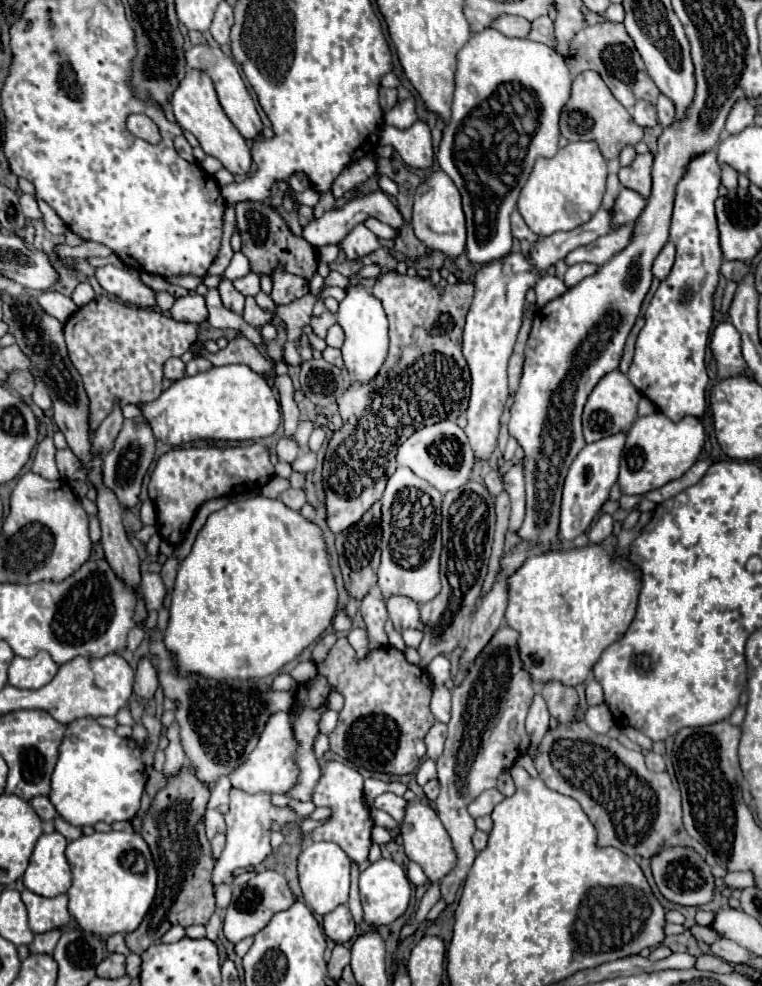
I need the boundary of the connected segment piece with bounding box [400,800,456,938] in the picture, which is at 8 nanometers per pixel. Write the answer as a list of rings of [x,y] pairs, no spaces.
[[[412,800],[410,806],[408,806],[408,810],[406,810],[406,818],[404,818],[404,824],[402,824],[402,838],[404,838],[406,856],[408,856],[412,862],[420,864],[422,870],[424,870],[424,874],[430,878],[428,892],[424,894],[424,898],[422,898],[422,902],[420,902],[420,908],[418,908],[414,920],[412,920],[410,924],[406,924],[406,926],[402,928],[402,932],[400,932],[400,938],[406,938],[406,936],[410,936],[410,934],[418,928],[418,924],[420,924],[422,920],[426,919],[429,910],[436,904],[440,880],[442,880],[448,872],[452,872],[454,866],[456,866],[456,852],[454,852],[454,848],[452,848],[452,840],[450,840],[446,828],[442,826],[438,814],[436,814],[428,804],[418,802],[418,800]]]

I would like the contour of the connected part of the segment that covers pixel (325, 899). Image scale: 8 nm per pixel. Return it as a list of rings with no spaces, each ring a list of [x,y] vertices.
[[[310,842],[304,844],[298,854],[298,882],[304,894],[304,902],[316,912],[326,914],[332,912],[338,904],[348,902],[350,890],[350,858],[348,854],[334,842]]]

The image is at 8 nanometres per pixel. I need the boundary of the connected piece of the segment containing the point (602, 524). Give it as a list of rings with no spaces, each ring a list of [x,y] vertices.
[[[602,514],[596,524],[588,530],[588,538],[590,538],[590,544],[600,544],[604,538],[608,538],[612,534],[612,516],[610,514]]]

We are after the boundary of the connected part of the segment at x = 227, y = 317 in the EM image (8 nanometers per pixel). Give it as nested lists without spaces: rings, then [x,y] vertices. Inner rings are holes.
[[[210,288],[206,294],[206,308],[208,308],[208,320],[212,324],[212,328],[234,328],[238,330],[242,336],[246,336],[250,342],[254,342],[254,326],[250,326],[248,322],[244,322],[242,316],[230,312],[228,308],[224,308],[218,290]]]

